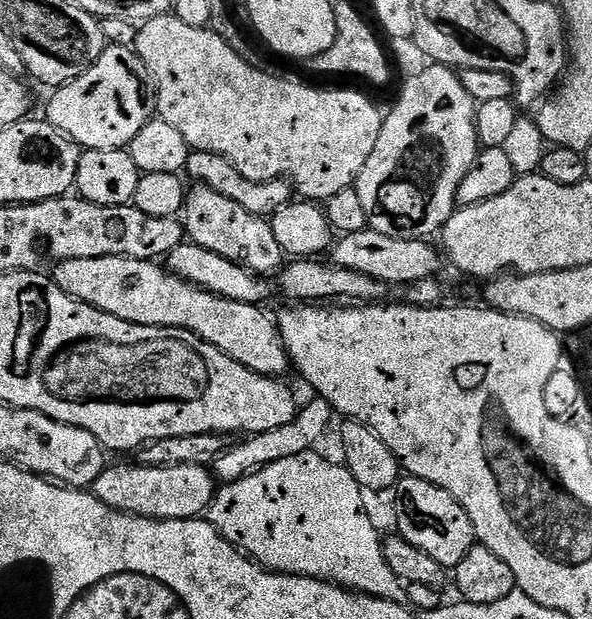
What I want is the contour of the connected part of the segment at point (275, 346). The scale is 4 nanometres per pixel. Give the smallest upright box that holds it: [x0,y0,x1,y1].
[52,256,291,376]

